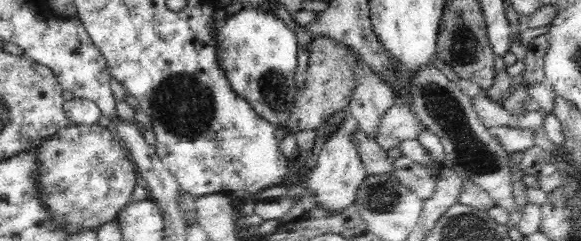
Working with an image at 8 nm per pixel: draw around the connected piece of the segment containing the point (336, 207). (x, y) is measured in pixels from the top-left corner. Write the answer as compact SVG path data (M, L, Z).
M349 112L346 114L336 132L328 138L318 155L318 165L308 171L304 187L316 198L316 205L331 213L338 215L344 209L348 209L356 200L360 185L367 179L368 174L358 156L358 148L354 142L356 129L359 129L358 120Z

